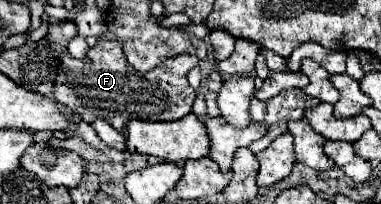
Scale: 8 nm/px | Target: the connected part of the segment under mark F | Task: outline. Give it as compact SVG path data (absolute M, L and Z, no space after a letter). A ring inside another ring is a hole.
M99 40L89 48L83 60L75 60L69 54L61 56L57 84L53 88L55 100L63 106L69 106L85 122L95 120L97 116L107 120L115 130L125 128L127 120L177 120L187 116L192 110L196 98L195 90L187 84L187 72L195 68L199 60L193 56L175 56L167 64L141 74L125 60L123 48L113 40ZM161 90L161 92L159 92ZM163 102L163 104L161 104ZM175 116L175 118L173 118Z

